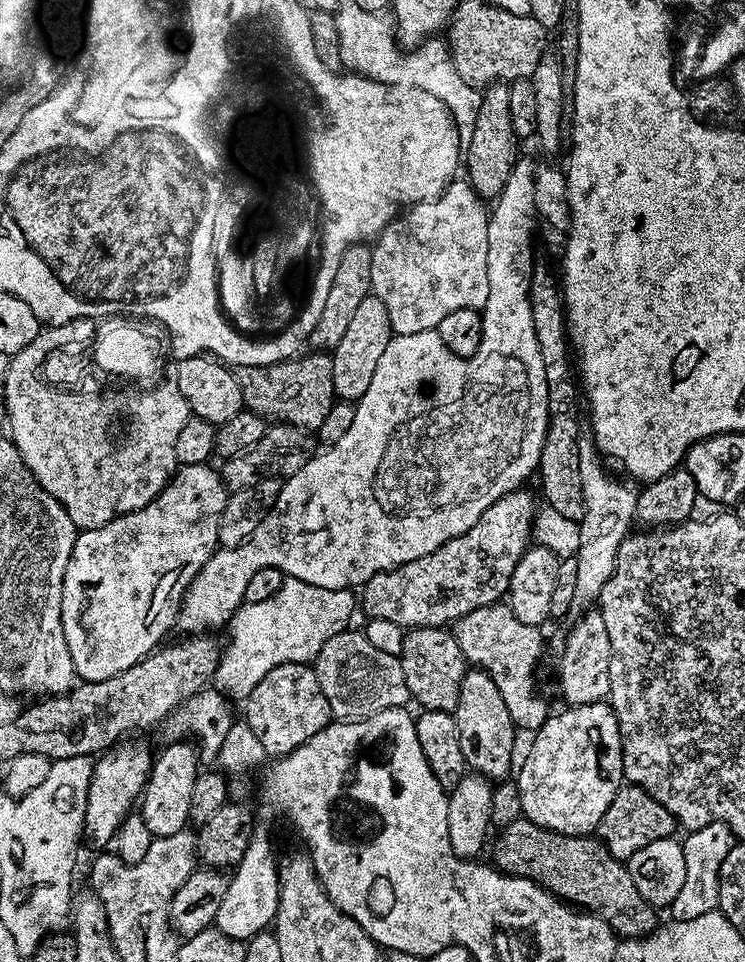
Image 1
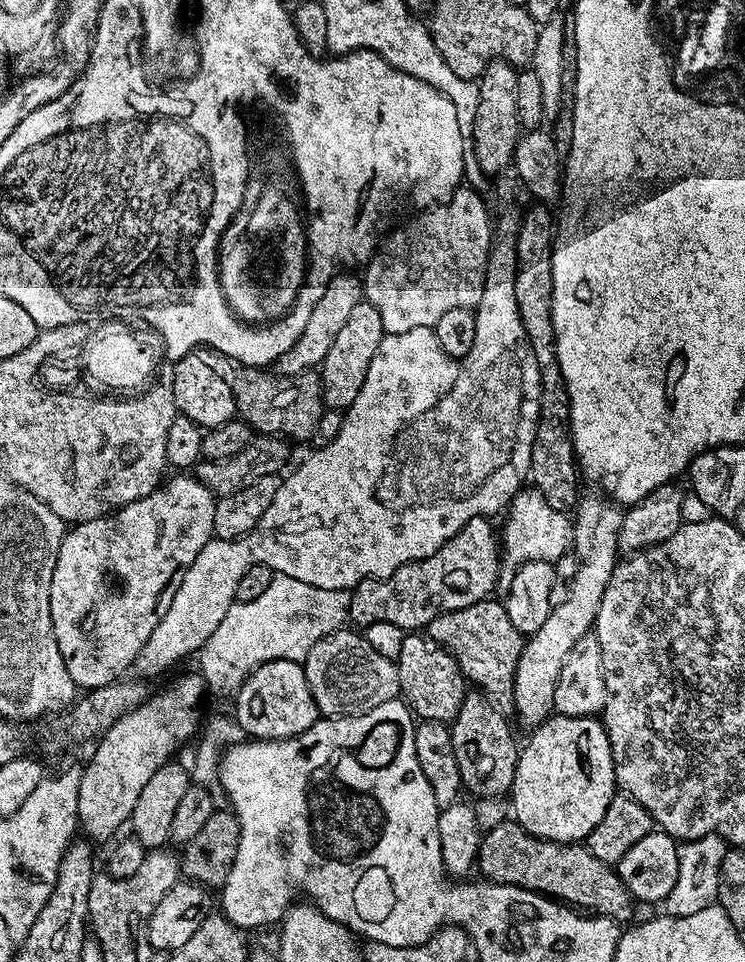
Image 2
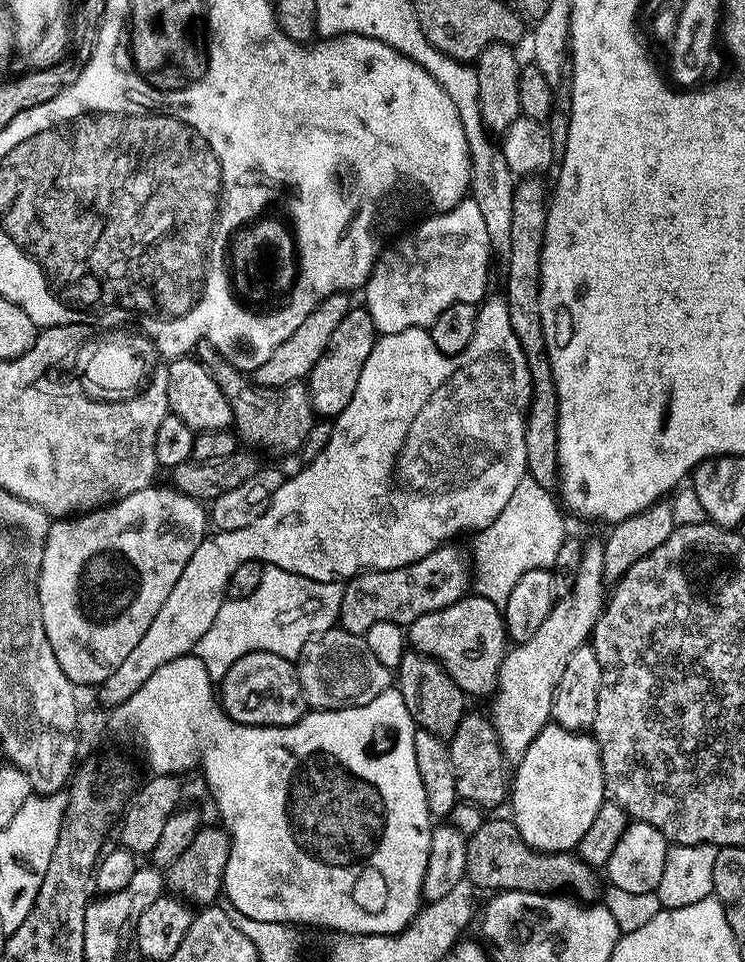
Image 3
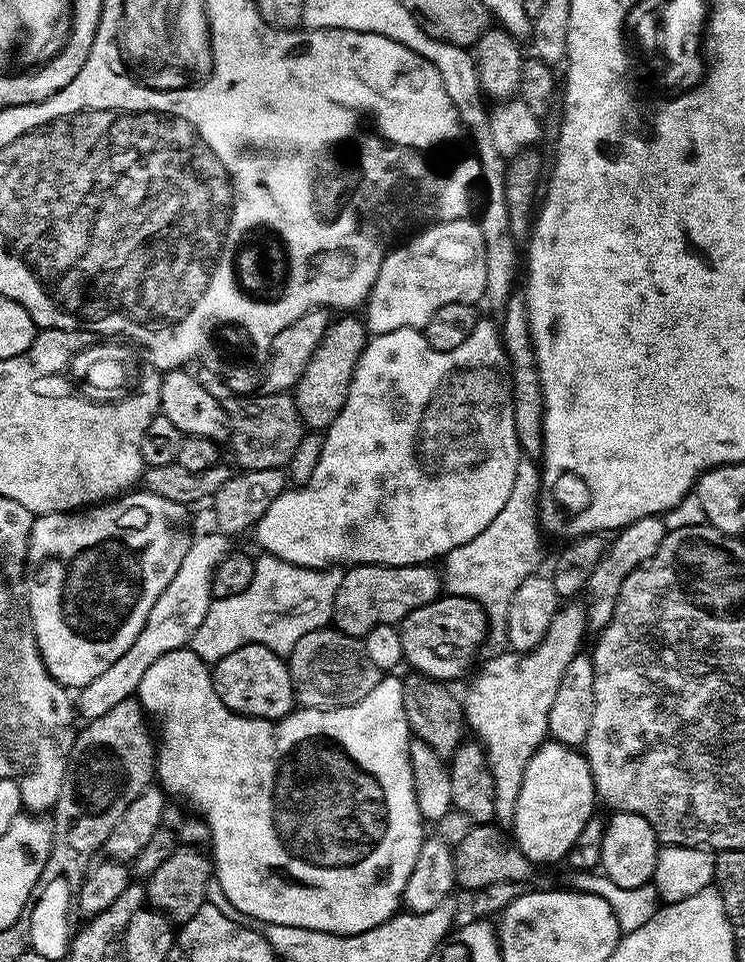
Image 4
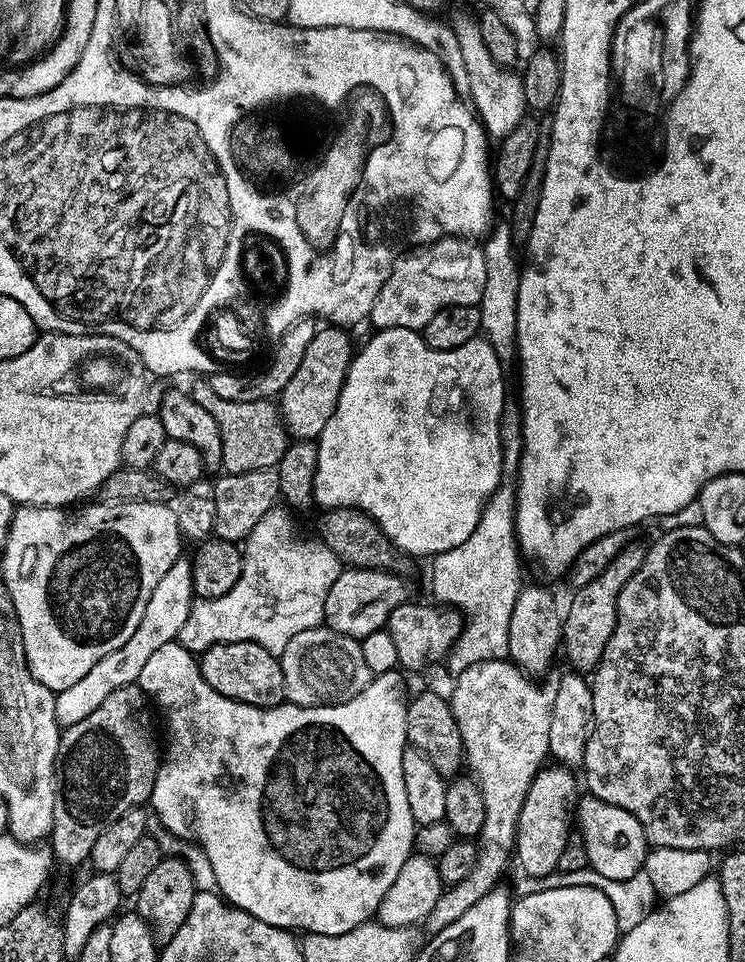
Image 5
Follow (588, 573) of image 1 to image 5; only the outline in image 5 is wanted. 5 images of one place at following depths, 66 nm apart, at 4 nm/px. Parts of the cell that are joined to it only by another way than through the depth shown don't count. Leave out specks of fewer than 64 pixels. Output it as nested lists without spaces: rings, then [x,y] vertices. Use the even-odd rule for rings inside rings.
[[[511,659],[507,660],[491,660],[490,662],[478,662],[474,666],[470,666],[466,670],[462,670],[455,677],[456,685],[452,688],[452,696],[450,695],[450,703],[452,706],[452,713],[458,722],[458,730],[462,734],[462,742],[464,743],[464,759],[467,767],[470,769],[471,775],[478,782],[478,786],[482,790],[482,798],[486,802],[486,822],[482,822],[482,830],[478,837],[478,847],[476,850],[476,861],[474,862],[474,870],[470,870],[470,874],[466,874],[466,878],[462,878],[462,882],[451,885],[447,890],[444,890],[438,902],[434,905],[434,910],[430,911],[426,921],[426,927],[429,928],[429,933],[435,934],[446,930],[446,926],[450,926],[450,922],[458,922],[458,918],[462,918],[462,914],[466,914],[466,910],[470,910],[470,906],[474,906],[474,902],[478,902],[478,898],[482,898],[493,888],[501,883],[500,875],[508,868],[509,862],[513,859],[516,850],[516,831],[519,826],[519,814],[522,813],[523,802],[526,800],[527,791],[530,790],[531,783],[536,778],[536,773],[541,768],[545,767],[546,761],[549,759],[550,753],[548,747],[550,746],[550,714],[554,706],[554,694],[556,693],[555,683],[540,684],[544,682],[537,682],[533,677],[525,674],[520,668],[512,663]]]

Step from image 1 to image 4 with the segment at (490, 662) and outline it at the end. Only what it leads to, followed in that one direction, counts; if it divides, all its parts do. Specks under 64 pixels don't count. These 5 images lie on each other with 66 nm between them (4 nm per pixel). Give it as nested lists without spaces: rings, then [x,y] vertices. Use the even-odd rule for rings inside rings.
[[[444,594],[426,606],[418,606],[418,610],[410,610],[410,614],[400,620],[398,629],[403,663],[409,664],[413,673],[429,676],[431,680],[453,682],[473,671],[476,651],[480,644],[482,648],[488,634],[488,619],[478,602],[465,596]]]

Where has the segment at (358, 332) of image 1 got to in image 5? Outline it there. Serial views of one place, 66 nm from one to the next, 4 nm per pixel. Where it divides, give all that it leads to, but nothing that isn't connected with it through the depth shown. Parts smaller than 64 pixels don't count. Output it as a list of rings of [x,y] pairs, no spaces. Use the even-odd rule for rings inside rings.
[[[344,326],[317,327],[313,341],[306,348],[306,358],[302,358],[302,366],[298,366],[294,378],[290,378],[290,382],[286,382],[286,386],[280,391],[278,407],[289,437],[315,441],[322,434],[322,430],[326,430],[326,422],[330,422],[330,414],[334,414],[334,408],[338,406],[338,396],[342,394],[348,368],[352,365],[354,347],[352,348],[352,340],[348,337],[348,332],[349,329]]]

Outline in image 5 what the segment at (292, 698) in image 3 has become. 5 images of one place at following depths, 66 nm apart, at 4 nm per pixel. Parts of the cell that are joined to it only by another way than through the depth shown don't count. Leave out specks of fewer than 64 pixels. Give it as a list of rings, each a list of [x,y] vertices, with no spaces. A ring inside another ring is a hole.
[[[254,642],[215,644],[203,652],[198,663],[202,678],[206,678],[209,688],[218,690],[218,694],[226,698],[259,708],[273,708],[276,704],[285,703],[284,679],[279,659]]]

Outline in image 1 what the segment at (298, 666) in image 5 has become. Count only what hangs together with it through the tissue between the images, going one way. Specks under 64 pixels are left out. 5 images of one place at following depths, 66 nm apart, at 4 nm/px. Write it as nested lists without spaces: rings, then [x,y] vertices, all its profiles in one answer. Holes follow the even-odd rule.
[[[352,631],[334,634],[334,638],[318,650],[314,661],[318,686],[322,686],[322,694],[326,694],[333,717],[340,722],[351,722],[365,720],[382,710],[404,708],[410,697],[399,656],[391,656],[372,646],[363,631]]]

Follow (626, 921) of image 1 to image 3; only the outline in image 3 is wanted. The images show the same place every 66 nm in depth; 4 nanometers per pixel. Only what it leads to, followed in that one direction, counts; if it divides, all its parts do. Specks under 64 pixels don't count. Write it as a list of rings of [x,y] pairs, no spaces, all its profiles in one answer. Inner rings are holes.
[[[485,819],[483,826],[472,836],[467,837],[466,880],[473,889],[489,888],[489,893],[498,892],[540,892],[543,896],[567,894],[580,902],[597,899],[602,883],[597,869],[582,862],[571,851],[539,852],[523,841],[511,819]]]

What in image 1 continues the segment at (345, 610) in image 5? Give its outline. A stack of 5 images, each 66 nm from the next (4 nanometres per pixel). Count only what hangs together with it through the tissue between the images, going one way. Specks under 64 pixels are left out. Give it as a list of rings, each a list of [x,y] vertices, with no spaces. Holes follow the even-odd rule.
[[[521,486],[515,492],[508,492],[494,506],[490,506],[462,534],[450,538],[438,550],[426,554],[422,558],[414,558],[414,562],[406,562],[389,572],[374,574],[359,589],[358,604],[364,608],[368,620],[385,619],[397,623],[407,630],[410,628],[443,628],[451,625],[458,618],[470,614],[470,610],[478,610],[478,606],[490,606],[501,603],[507,597],[510,578],[514,574],[514,566],[518,566],[530,544],[532,526],[538,511],[538,500],[527,492],[527,487]]]

